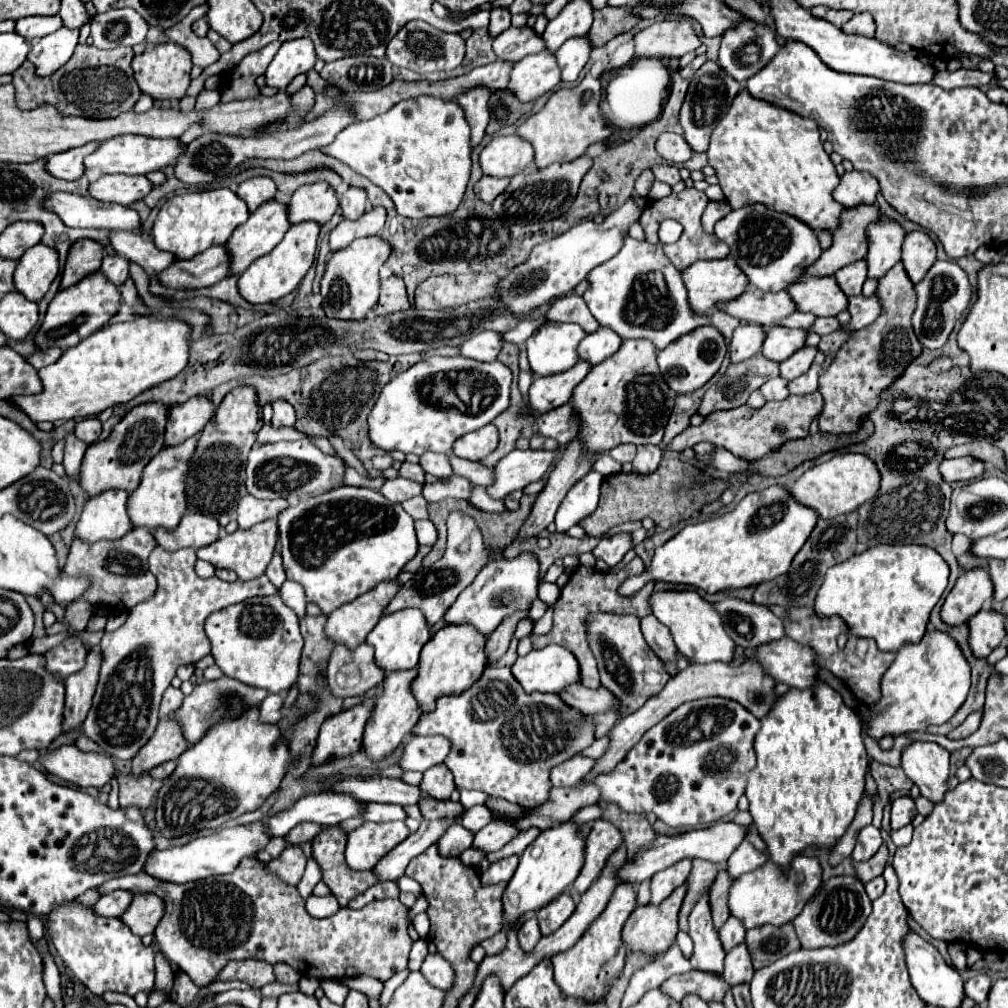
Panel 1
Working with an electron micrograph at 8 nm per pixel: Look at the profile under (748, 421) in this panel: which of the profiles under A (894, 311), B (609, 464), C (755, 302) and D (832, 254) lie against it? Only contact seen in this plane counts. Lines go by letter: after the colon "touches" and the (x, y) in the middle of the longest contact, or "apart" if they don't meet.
A: touches (823, 401)
B: apart
C: apart
D: apart

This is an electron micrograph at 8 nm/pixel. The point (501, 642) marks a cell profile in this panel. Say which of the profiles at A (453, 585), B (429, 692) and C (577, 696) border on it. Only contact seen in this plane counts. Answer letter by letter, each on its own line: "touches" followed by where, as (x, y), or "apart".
A: apart
B: touches (485, 651)
C: apart

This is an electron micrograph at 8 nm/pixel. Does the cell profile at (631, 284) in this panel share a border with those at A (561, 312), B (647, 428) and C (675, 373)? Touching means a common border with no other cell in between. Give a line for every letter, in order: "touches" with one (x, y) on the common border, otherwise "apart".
A: touches (590, 311)
B: touches (644, 339)
C: touches (683, 335)

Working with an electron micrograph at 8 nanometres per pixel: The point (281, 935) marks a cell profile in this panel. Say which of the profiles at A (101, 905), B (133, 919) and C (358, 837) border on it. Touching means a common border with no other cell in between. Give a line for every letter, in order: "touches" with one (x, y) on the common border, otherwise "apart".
A: touches (118, 889)
B: touches (161, 899)
C: apart

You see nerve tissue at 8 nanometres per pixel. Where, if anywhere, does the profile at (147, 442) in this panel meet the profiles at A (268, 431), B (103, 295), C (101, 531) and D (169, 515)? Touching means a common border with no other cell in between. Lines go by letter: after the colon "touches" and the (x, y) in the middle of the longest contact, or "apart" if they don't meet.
A: apart
B: apart
C: touches (108, 490)
D: touches (144, 468)

